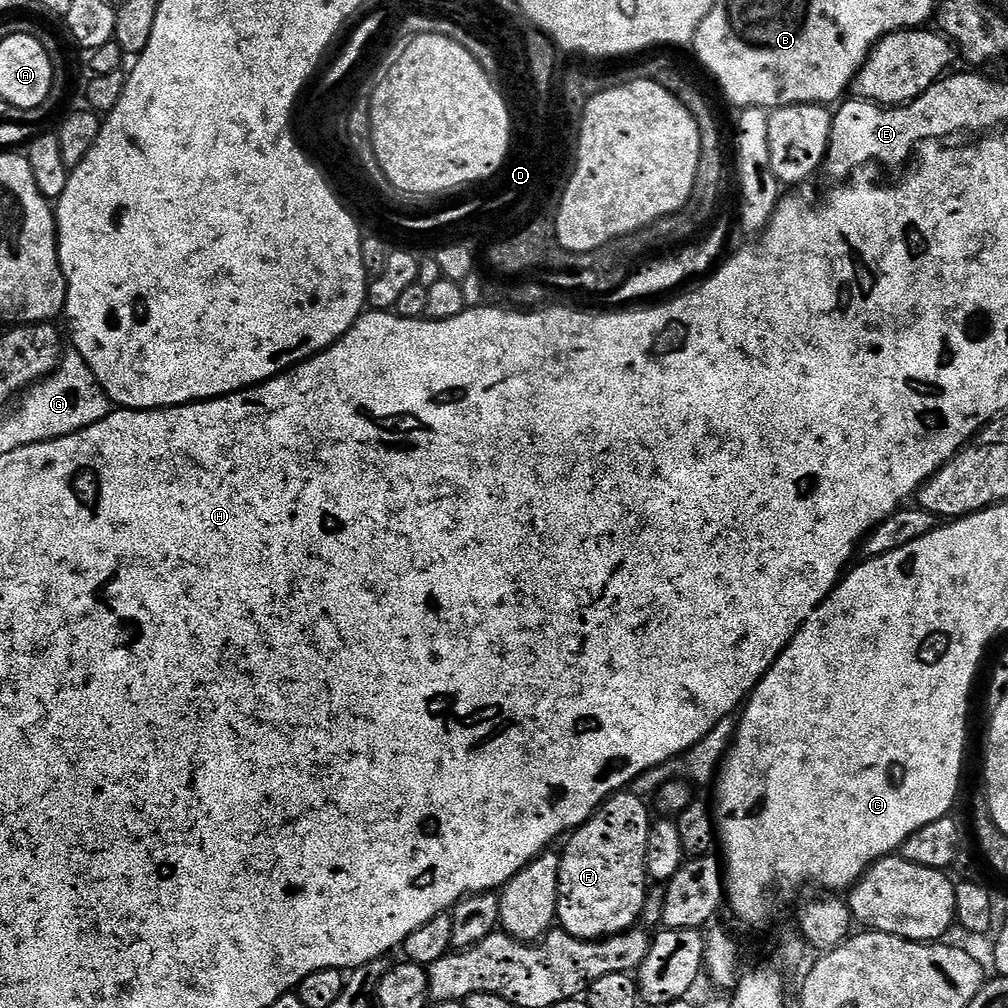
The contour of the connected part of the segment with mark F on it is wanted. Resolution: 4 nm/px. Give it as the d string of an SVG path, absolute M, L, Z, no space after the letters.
M621 790L612 793L587 822L572 830L559 864L556 918L561 929L577 939L600 941L609 936L621 935L635 925L632 923L643 914L644 903L648 900L650 879L647 848L652 823L647 804L632 790Z

